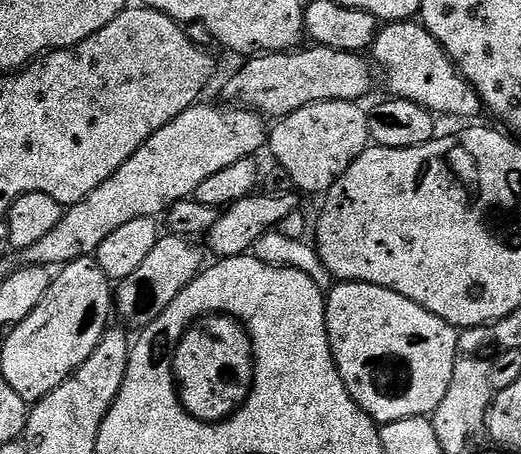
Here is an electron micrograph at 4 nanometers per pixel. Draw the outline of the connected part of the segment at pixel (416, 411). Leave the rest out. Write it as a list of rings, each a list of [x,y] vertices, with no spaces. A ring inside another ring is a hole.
[[[339,282],[326,293],[325,299],[331,353],[341,374],[341,382],[345,382],[357,406],[361,406],[361,410],[365,410],[365,414],[369,414],[380,426],[434,414],[437,406],[441,406],[441,398],[445,398],[445,393],[449,391],[455,364],[461,358],[460,329],[437,318],[437,314],[425,310],[417,302],[376,284]]]

